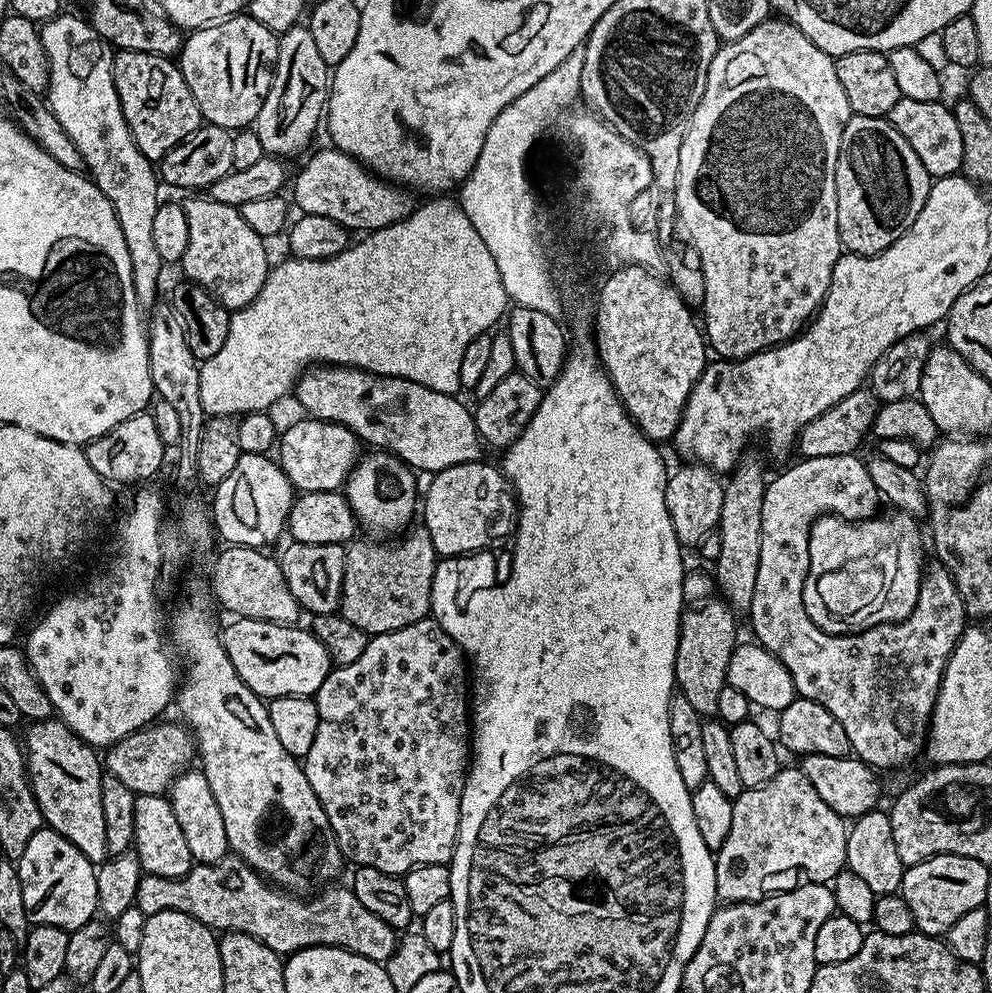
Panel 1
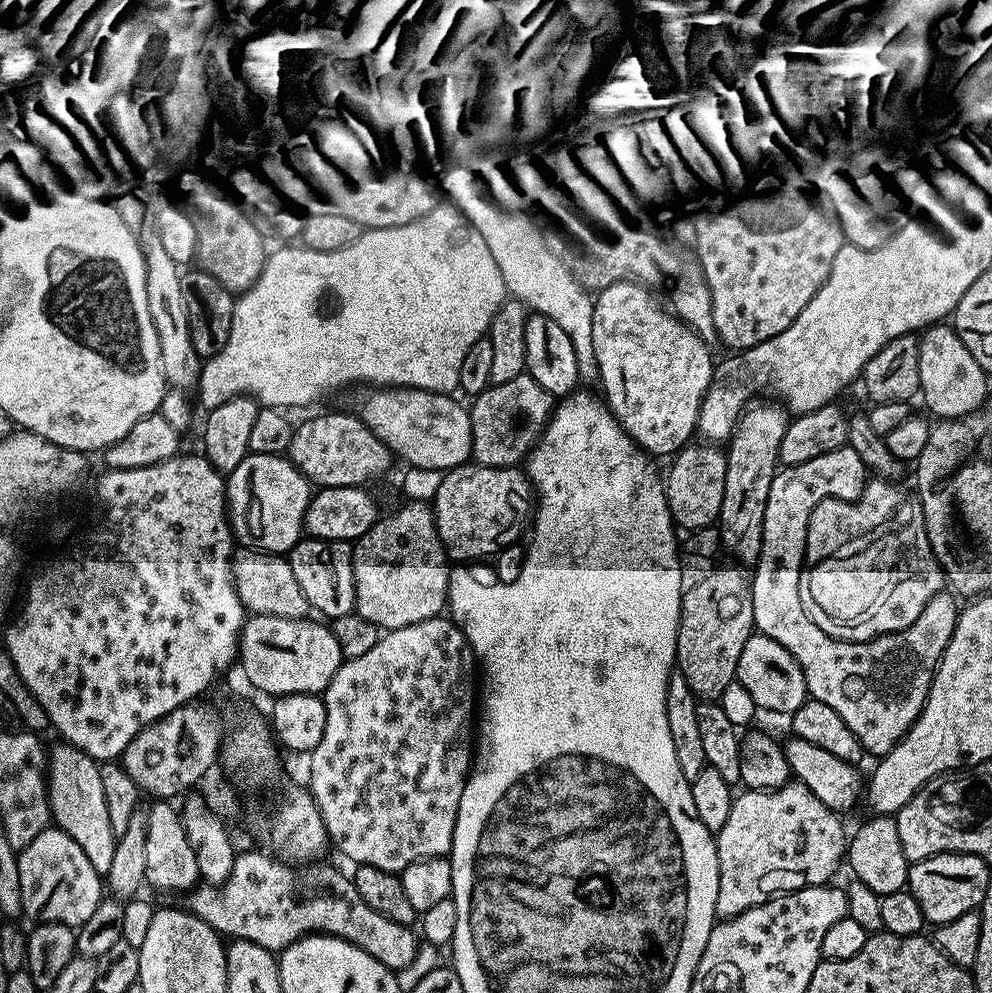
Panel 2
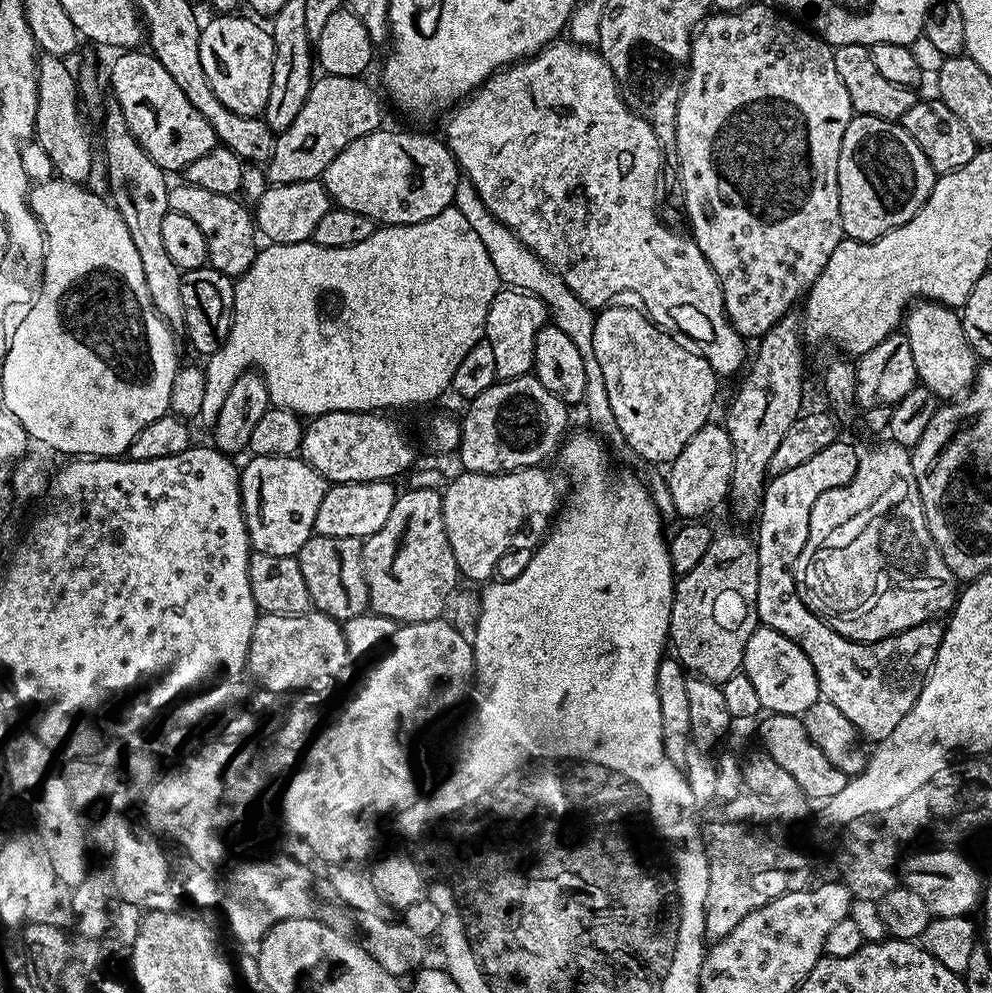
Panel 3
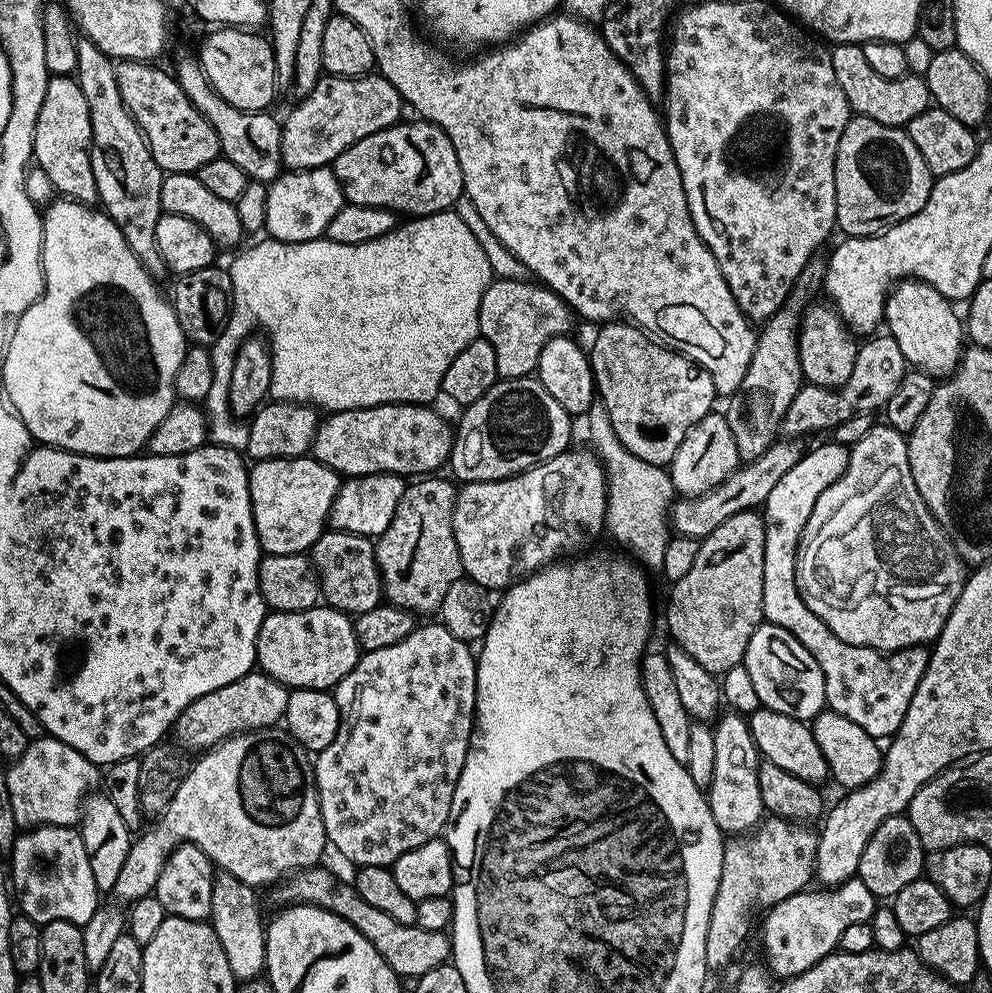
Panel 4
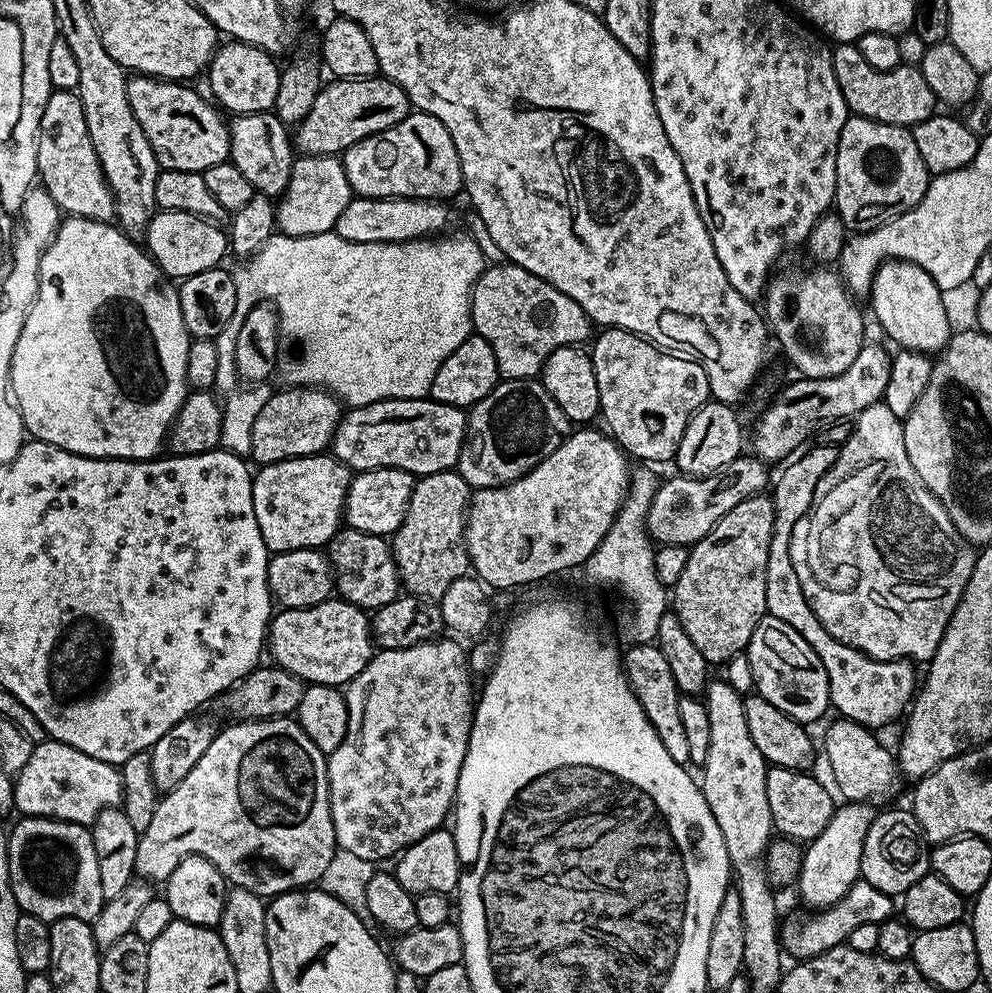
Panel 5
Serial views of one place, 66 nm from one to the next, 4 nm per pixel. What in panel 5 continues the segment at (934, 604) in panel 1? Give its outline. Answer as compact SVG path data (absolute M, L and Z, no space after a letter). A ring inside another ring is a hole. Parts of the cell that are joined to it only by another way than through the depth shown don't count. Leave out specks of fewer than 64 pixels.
M832 446L823 447L816 448L813 452L805 451L803 453L805 456L797 464L789 463L787 465L789 468L777 478L776 489L771 489L770 495L772 505L776 511L776 521L774 522L774 530L772 531L770 554L766 562L767 615L786 622L786 626L794 626L794 630L798 630L798 634L802 634L802 638L806 638L806 642L810 642L810 650L814 650L814 654L818 654L818 658L822 658L822 666L826 666L826 674L828 675L828 698L831 707L833 709L837 708L840 711L837 713L843 719L853 720L855 724L861 724L864 728L881 730L880 728L886 727L891 720L898 719L900 715L901 719L909 711L910 705L918 691L917 665L910 660L875 660L867 656L864 652L859 652L842 642L838 642L838 638L834 638L826 631L822 626L822 622L814 614L814 610L808 605L807 598L802 594L802 582L798 582L798 574L796 573L796 567L794 566L792 557L786 554L786 538L791 537L792 527L809 511L809 509L807 510L808 503L811 502L812 495L815 494L816 487L820 484L820 479L832 467L837 467L837 449Z

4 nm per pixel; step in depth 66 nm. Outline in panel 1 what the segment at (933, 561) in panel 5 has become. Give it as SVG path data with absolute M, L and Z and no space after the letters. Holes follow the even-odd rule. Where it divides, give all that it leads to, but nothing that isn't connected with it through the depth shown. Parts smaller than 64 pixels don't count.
M893 511L892 516L873 515L866 520L844 520L840 516L820 516L810 532L810 566L804 583L806 614L823 632L846 636L864 632L875 624L899 624L914 610L920 597L920 582L924 579L926 559L920 545L917 517Z

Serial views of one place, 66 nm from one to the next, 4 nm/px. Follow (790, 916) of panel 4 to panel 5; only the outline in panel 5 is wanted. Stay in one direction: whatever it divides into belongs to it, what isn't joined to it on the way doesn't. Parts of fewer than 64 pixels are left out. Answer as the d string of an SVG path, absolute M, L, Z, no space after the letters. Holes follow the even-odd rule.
M863 878L857 880L850 890L836 904L831 904L829 908L817 911L815 914L808 914L805 920L788 920L783 921L780 930L780 939L782 948L785 953L788 952L792 958L807 958L817 956L826 950L836 948L845 943L854 930L863 924L883 924L885 920L893 919L892 912L893 897L887 896L882 890L870 886Z

